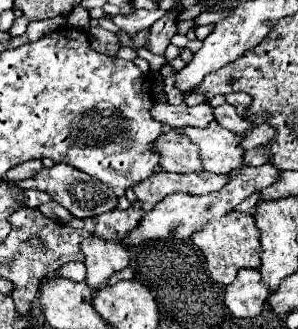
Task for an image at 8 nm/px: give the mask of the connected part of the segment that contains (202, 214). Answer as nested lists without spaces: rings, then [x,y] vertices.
[[[264,163],[260,167],[240,167],[230,173],[230,181],[216,193],[208,193],[202,197],[196,195],[186,195],[186,193],[174,193],[164,197],[150,213],[142,217],[138,227],[134,227],[126,239],[124,245],[144,245],[146,241],[160,241],[166,237],[176,237],[176,239],[190,239],[196,231],[200,231],[208,221],[224,217],[228,211],[232,211],[240,201],[244,201],[248,195],[258,193],[264,187],[270,187],[280,175],[280,169],[274,163]]]

